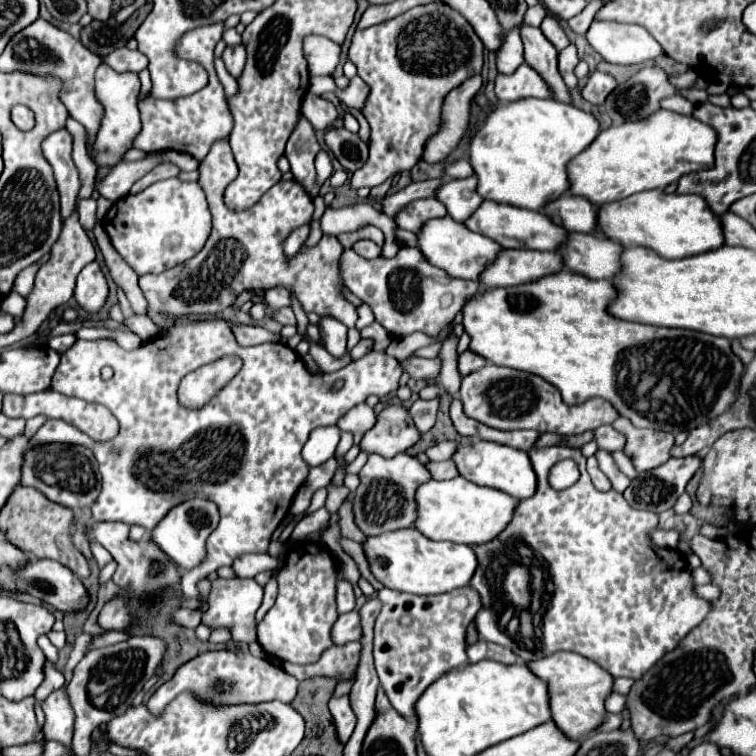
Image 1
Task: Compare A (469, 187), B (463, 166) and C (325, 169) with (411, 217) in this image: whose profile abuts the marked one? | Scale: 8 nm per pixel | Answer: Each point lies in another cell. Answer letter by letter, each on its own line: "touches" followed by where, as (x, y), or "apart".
A: touches (442, 204)
B: apart
C: apart

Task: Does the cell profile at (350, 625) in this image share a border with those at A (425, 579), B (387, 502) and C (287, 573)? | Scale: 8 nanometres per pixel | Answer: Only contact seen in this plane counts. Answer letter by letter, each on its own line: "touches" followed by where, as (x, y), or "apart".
A: apart
B: apart
C: touches (332, 628)

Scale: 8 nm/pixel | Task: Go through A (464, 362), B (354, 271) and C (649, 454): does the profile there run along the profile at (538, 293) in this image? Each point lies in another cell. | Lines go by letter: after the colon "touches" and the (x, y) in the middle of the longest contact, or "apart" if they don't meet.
A: touches (478, 354)
B: touches (469, 298)
C: touches (645, 428)

